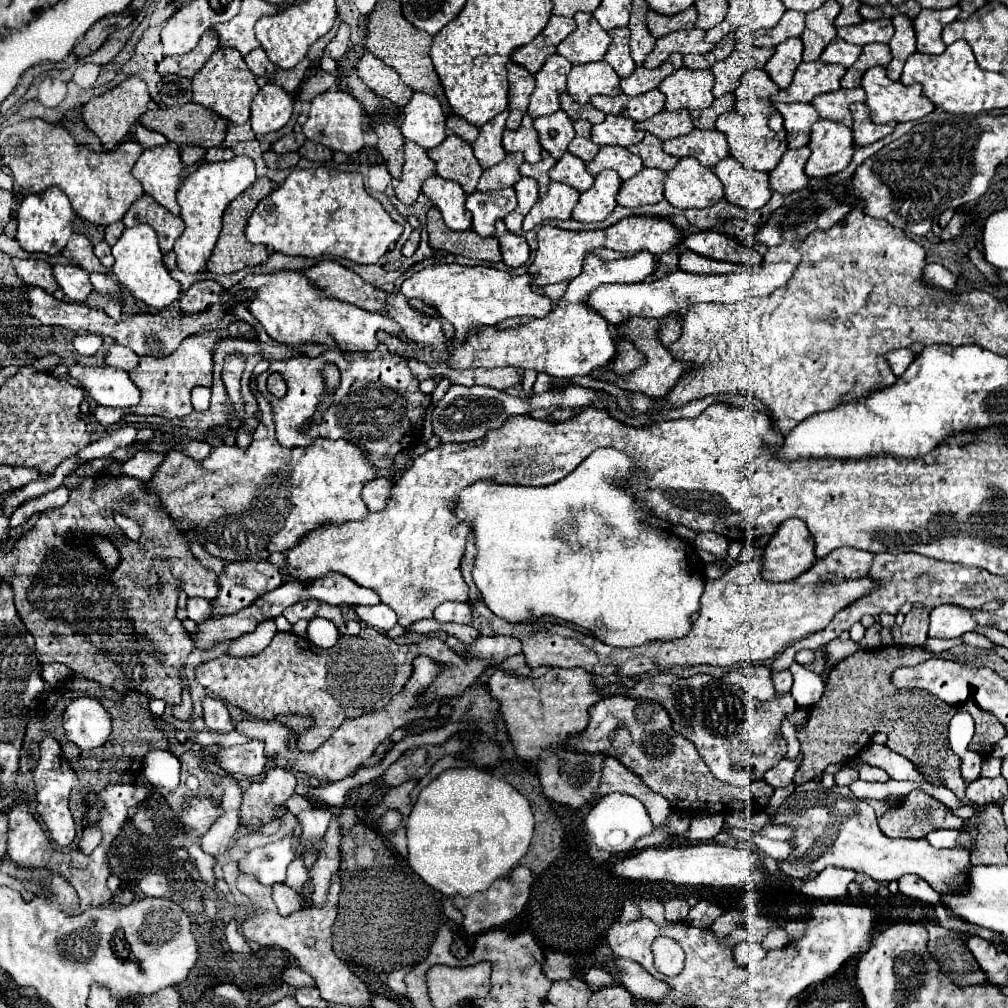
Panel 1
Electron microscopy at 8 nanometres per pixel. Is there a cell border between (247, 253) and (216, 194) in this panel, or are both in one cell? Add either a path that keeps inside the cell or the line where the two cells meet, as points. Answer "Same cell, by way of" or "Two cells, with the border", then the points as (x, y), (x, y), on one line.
Two cells, with the border (207, 271), (207, 263), (216, 247), (226, 208), (239, 195), (242, 195), (250, 188), (257, 180), (257, 177)

